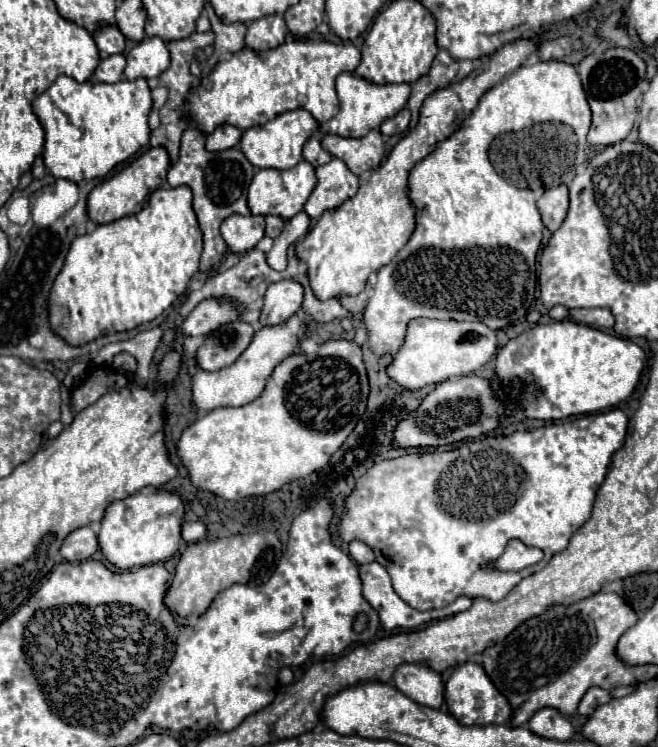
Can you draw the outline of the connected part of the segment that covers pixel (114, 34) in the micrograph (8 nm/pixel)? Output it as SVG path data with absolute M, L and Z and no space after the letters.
M99 24L93 32L93 38L101 58L109 58L111 54L121 54L125 50L125 38L113 24Z

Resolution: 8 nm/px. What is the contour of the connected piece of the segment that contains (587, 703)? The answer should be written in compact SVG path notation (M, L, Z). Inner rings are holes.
M591 688L585 692L585 696L579 702L579 714L581 716L591 716L593 710L601 704L607 704L611 700L607 690L599 690L599 688Z

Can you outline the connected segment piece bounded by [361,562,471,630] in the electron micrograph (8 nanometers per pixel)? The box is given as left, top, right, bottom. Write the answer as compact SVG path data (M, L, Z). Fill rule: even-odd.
M369 562L369 564L363 564L361 566L361 580L363 580L363 596L365 600L379 612L379 618L381 618L381 624L385 630L393 630L393 628L417 628L425 622L431 622L431 620L441 620L441 618L447 618L447 616L453 616L457 612L463 612L471 606L471 600L467 596L459 596L455 602L451 602L449 606L445 608L439 608L439 610L413 610L407 602L403 602L397 592L393 590L391 586L391 576L387 574L387 570L379 564L379 562Z

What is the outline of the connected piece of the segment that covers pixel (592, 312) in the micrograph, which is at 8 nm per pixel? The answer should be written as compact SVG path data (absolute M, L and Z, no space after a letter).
M573 308L573 310L569 310L569 316L575 322L587 324L587 326L595 326L595 328L603 328L603 330L613 328L613 314L605 308Z

